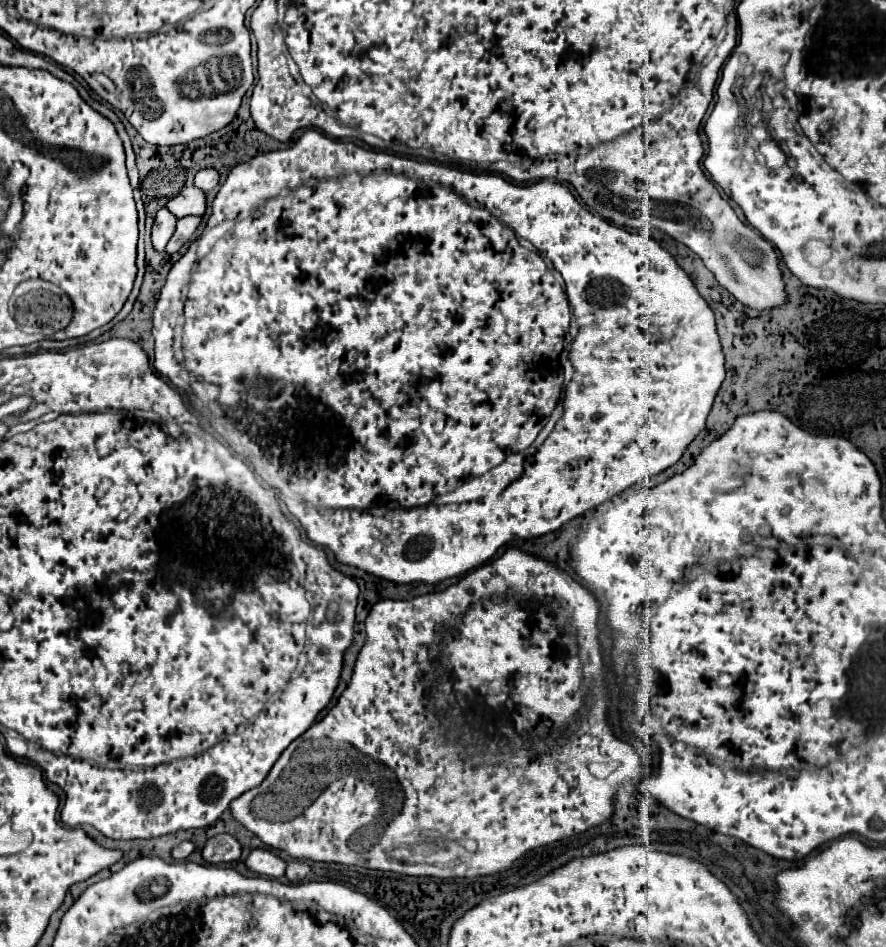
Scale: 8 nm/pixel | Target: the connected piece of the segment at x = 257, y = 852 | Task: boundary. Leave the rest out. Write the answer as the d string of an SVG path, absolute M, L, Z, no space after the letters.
M254 849L246 861L248 869L256 875L264 875L264 877L272 877L278 879L284 875L286 871L286 861L280 859L274 851L270 849Z

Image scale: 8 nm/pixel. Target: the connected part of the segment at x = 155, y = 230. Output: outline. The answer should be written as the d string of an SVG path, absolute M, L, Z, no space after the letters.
M162 207L156 213L154 227L152 227L152 243L154 243L154 249L164 251L166 243L174 235L174 231L176 231L176 215L170 215L170 211L166 207Z

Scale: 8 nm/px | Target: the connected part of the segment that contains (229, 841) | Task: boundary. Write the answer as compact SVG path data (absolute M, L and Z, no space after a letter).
M228 833L208 839L206 847L202 849L202 857L208 863L230 863L240 859L240 855L242 855L242 845Z

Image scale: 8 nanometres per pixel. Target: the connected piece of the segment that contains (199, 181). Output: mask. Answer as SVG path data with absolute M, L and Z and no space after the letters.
M208 167L208 169L202 169L202 171L196 173L194 185L196 187L202 187L204 191L210 191L210 189L214 189L218 185L218 181L220 181L220 173L216 169Z

